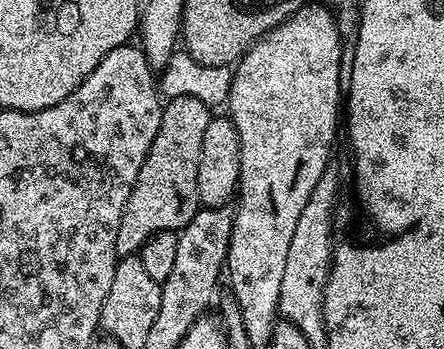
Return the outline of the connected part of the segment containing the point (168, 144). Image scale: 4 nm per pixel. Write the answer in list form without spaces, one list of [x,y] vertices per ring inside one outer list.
[[[175,96],[164,104],[159,133],[155,133],[155,141],[151,141],[151,149],[143,161],[143,169],[139,169],[139,177],[135,177],[131,197],[127,197],[127,205],[119,221],[119,233],[115,233],[115,249],[118,256],[137,255],[141,246],[154,235],[158,235],[161,231],[179,232],[195,217],[201,201],[199,197],[199,153],[203,150],[203,133],[207,133],[210,118],[211,107],[195,97]]]

